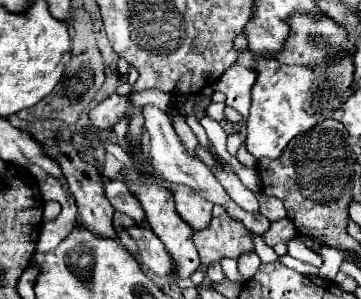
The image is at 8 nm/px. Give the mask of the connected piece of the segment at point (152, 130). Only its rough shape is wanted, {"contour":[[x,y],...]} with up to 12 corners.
{"contour":[[146,105],[146,157],[166,181],[224,205],[256,235],[270,221],[246,213],[202,161],[184,149],[170,117]]}

